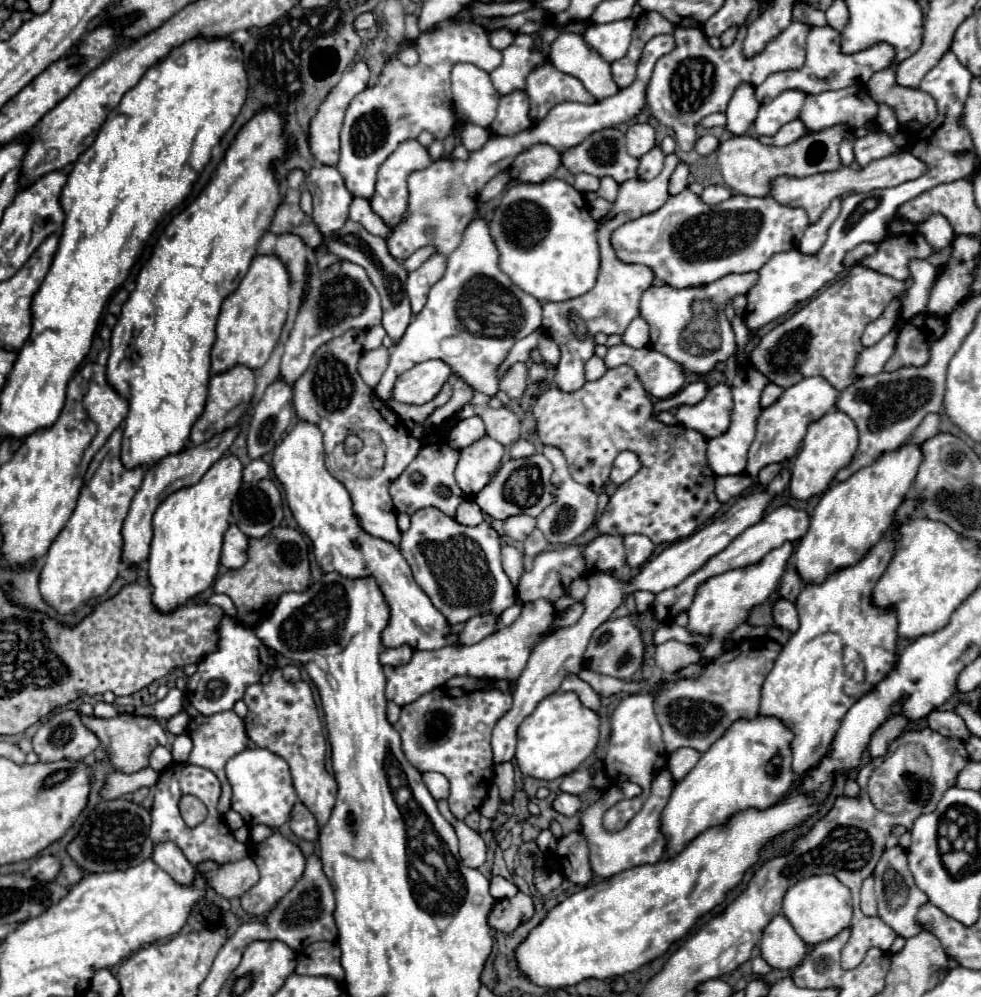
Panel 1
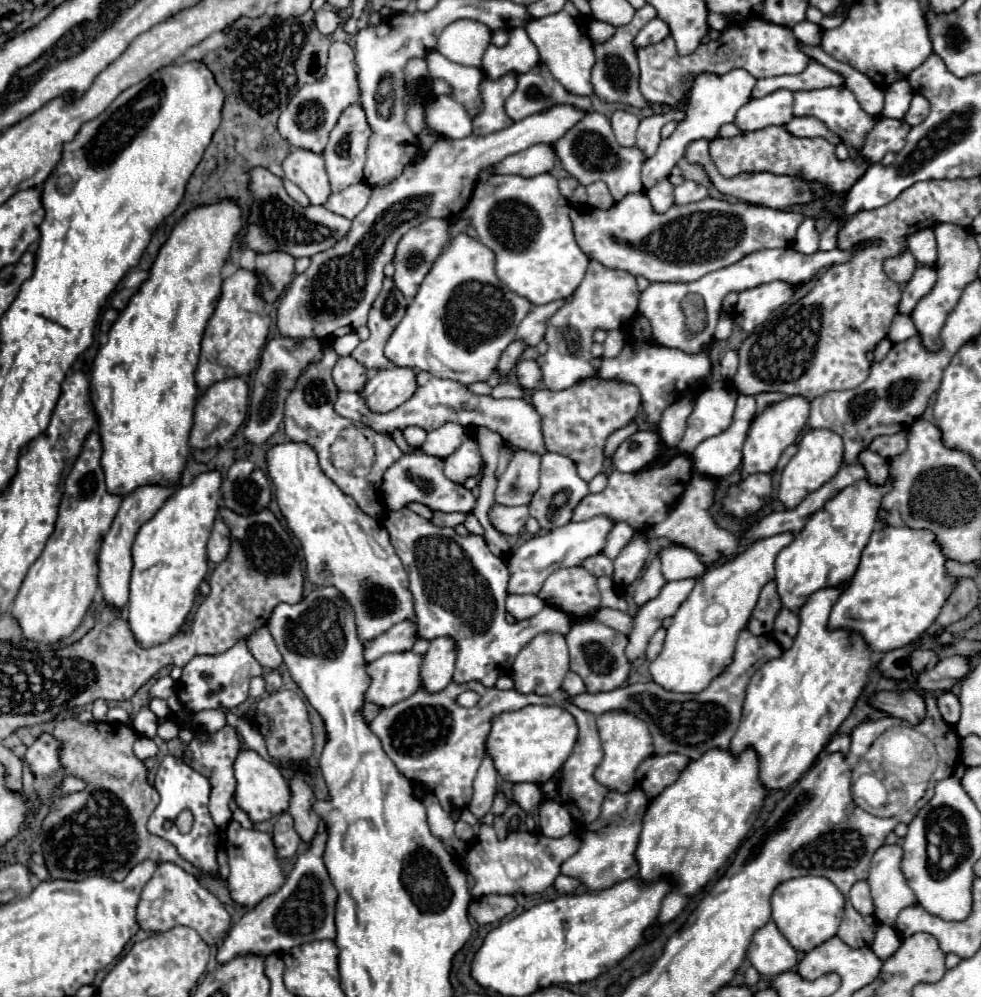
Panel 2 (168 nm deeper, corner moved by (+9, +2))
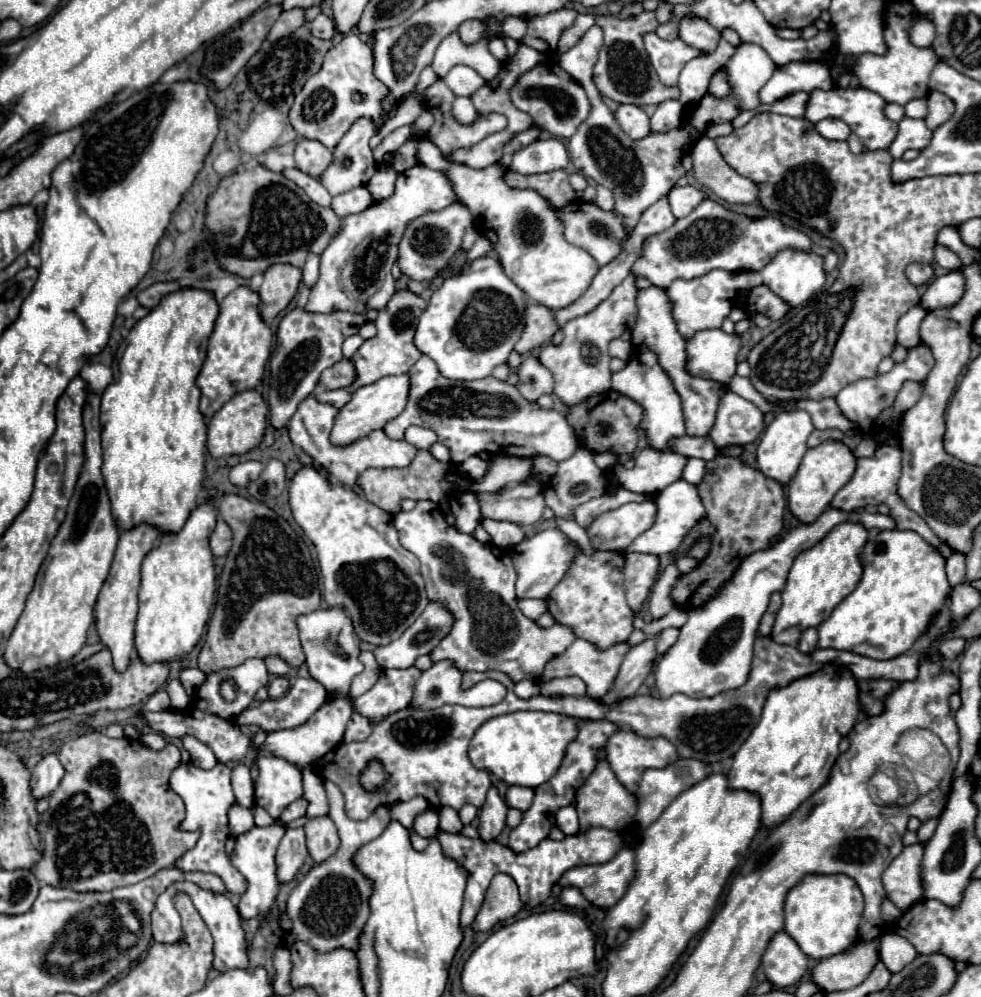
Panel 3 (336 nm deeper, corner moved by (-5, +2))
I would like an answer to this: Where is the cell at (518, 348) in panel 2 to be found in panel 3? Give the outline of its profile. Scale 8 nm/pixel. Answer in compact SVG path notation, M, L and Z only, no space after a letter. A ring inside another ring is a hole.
M526 302L524 308L524 332L520 336L520 340L516 342L516 352L524 354L530 352L546 342L550 342L550 338L554 336L554 332L560 326L556 326L556 320L552 318L552 310L548 310L546 306L540 304L532 304Z

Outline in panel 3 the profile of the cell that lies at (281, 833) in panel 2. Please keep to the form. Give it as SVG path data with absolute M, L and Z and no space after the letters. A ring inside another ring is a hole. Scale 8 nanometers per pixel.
M288 828L286 836L282 838L278 852L276 852L276 876L280 884L288 884L296 872L300 870L300 866L304 864L304 860L308 858L308 850L306 850L306 836L304 836L304 828Z

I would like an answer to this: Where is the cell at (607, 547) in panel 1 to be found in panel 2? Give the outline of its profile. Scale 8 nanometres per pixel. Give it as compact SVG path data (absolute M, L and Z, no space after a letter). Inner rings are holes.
M616 522L614 528L610 530L610 534L606 536L606 546L604 546L602 554L604 554L606 558L614 560L614 558L620 554L620 550L628 544L628 540L630 540L632 536L636 536L636 534L646 534L646 530L634 530L634 528L628 526L626 522Z

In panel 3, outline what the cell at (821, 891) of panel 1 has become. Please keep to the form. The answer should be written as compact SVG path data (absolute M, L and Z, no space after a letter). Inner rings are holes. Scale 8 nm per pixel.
M846 874L806 876L786 896L784 932L800 946L800 950L808 958L822 960L828 956L842 954L844 950L856 944L862 910L864 898L860 894L860 888Z

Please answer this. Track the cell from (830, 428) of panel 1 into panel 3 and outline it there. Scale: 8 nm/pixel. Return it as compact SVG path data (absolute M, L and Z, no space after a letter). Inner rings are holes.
M822 442L810 448L802 458L802 464L788 484L788 508L804 524L812 524L832 502L836 492L852 478L856 470L856 458L852 450L842 442Z

